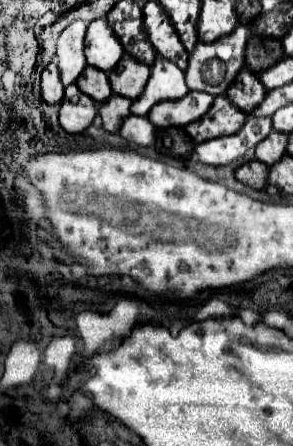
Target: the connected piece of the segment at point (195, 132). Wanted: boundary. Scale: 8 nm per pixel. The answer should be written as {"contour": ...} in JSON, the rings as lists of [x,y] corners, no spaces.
{"contour":[[[217,96],[209,112],[201,120],[187,124],[185,132],[193,138],[195,144],[201,144],[213,138],[235,134],[245,124],[245,120],[247,114],[241,112],[227,96]]]}

